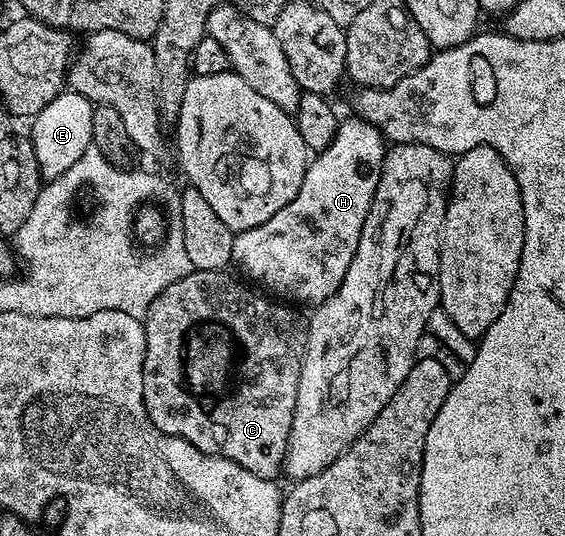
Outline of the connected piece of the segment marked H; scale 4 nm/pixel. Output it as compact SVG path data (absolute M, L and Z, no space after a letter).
M351 118L345 123L343 120L337 126L327 149L319 152L309 162L306 177L302 177L302 189L298 189L294 201L278 209L278 213L274 213L270 221L254 229L241 231L232 240L232 258L235 266L240 266L253 279L253 284L261 283L265 292L273 291L268 293L273 296L281 295L276 296L281 300L291 301L293 304L325 303L331 295L336 294L346 277L346 269L350 269L350 261L354 261L354 253L362 237L362 225L366 225L366 213L370 213L370 205L374 201L374 193L382 173L386 140L379 129L365 119Z

